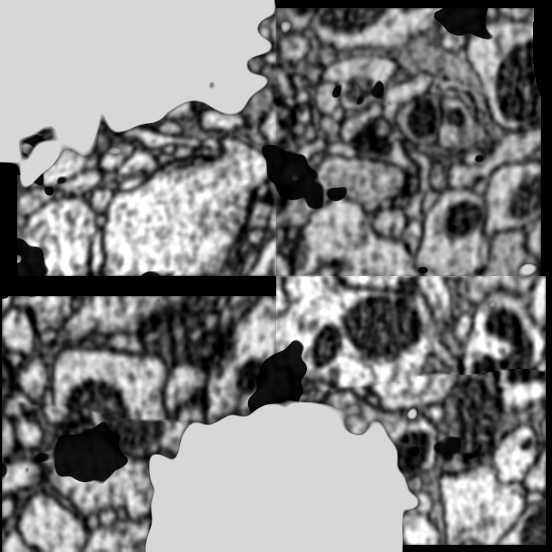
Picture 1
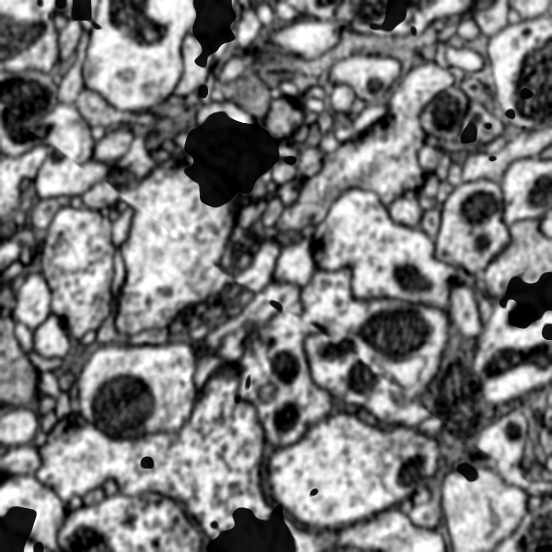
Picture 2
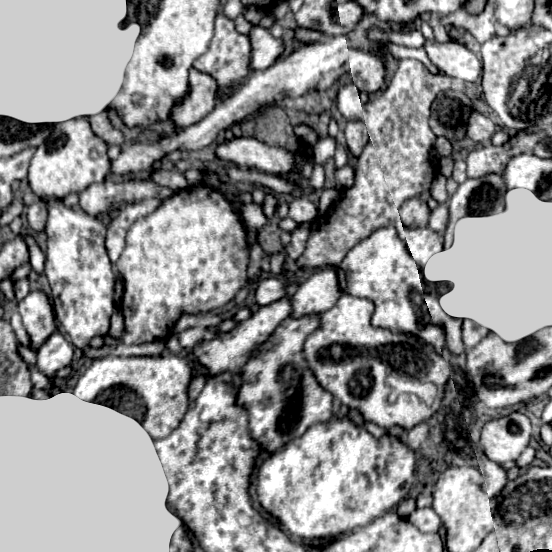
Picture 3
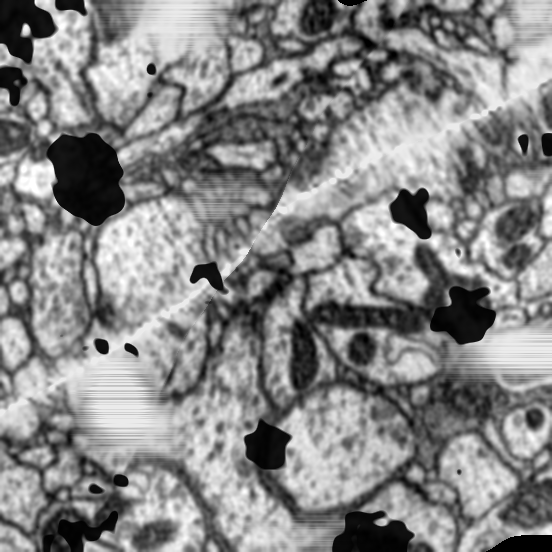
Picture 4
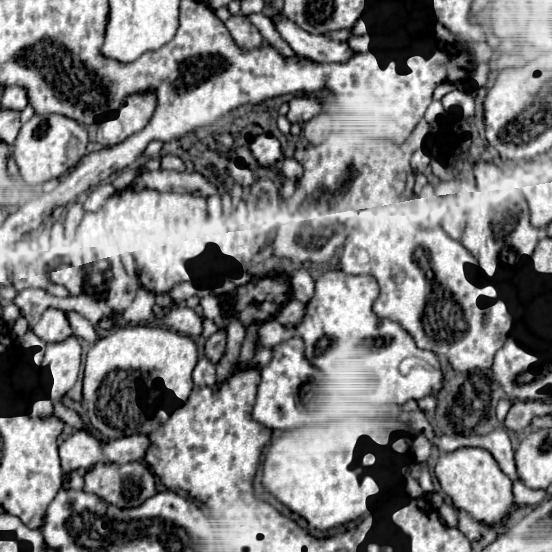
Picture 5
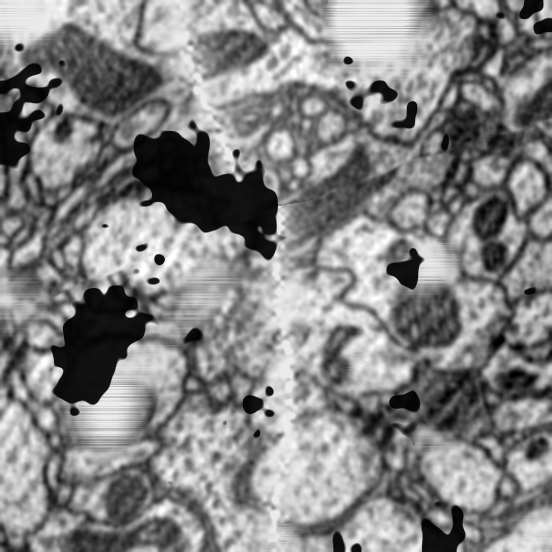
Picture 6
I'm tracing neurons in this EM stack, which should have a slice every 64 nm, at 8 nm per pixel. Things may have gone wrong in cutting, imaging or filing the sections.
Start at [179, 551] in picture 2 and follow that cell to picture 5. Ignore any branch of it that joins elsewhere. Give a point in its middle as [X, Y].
[168, 539]

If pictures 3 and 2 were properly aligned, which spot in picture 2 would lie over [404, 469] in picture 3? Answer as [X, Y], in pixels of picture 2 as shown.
[407, 463]

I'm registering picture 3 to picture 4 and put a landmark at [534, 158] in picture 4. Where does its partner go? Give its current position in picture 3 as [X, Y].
[493, 143]

